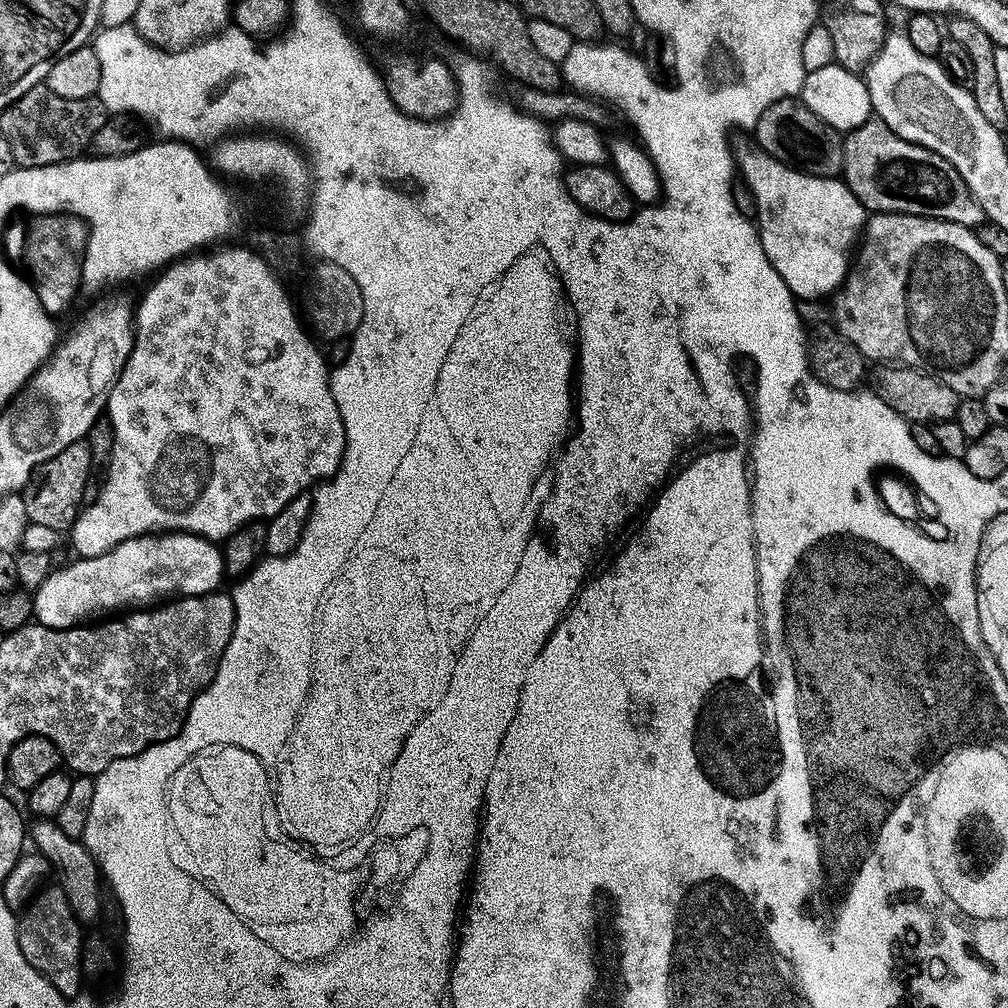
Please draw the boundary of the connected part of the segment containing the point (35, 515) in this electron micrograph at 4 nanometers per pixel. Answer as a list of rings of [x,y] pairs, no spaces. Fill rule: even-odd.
[[[87,439],[66,446],[66,450],[54,454],[54,458],[38,465],[32,479],[22,489],[29,524],[38,523],[51,530],[67,533],[81,514],[82,505],[85,503],[83,490],[91,473],[91,450]]]

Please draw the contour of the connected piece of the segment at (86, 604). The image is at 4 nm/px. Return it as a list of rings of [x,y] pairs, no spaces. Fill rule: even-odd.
[[[169,530],[163,534],[135,536],[120,543],[101,555],[81,557],[74,563],[53,569],[43,584],[33,593],[33,617],[50,629],[79,627],[82,623],[104,610],[120,608],[123,604],[144,606],[155,596],[205,596],[221,587],[220,579],[225,579],[224,553],[204,536],[195,536],[192,530]]]

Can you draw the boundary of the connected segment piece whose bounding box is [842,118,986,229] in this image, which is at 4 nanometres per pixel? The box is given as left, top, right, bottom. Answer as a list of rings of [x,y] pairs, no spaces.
[[[870,118],[862,126],[843,137],[844,170],[842,179],[855,196],[859,192],[930,192],[930,218],[945,220],[975,229],[985,223],[982,206],[970,194],[966,182],[938,154],[894,134],[878,118]]]

